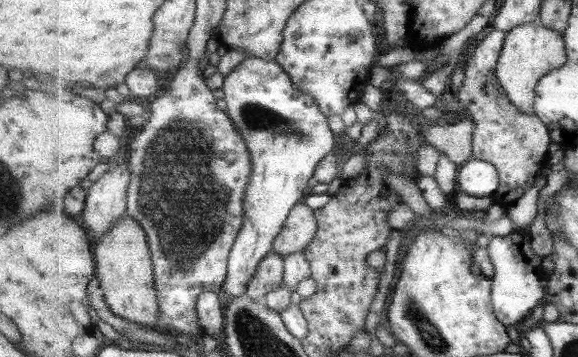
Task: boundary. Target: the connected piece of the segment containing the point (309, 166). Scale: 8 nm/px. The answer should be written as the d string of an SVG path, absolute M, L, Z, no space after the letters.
M249 56L224 78L222 90L228 115L238 126L253 156L253 175L245 197L244 227L231 251L224 282L227 305L247 293L250 281L273 251L290 213L305 198L316 166L326 155L332 154L336 137L316 100L294 84L277 60Z

